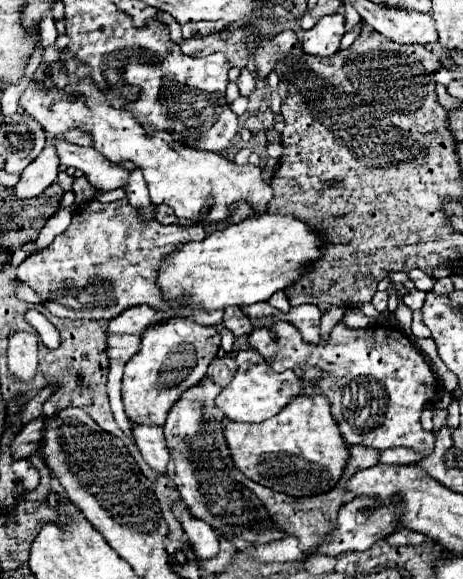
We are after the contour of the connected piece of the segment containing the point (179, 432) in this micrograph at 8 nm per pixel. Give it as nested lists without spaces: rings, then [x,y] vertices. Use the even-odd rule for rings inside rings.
[[[205,380],[201,386],[193,386],[185,390],[179,400],[173,404],[167,422],[165,422],[165,440],[169,448],[169,464],[167,474],[173,474],[181,500],[187,504],[195,518],[205,520],[209,526],[231,532],[245,542],[265,544],[273,540],[281,540],[283,532],[271,524],[271,518],[259,502],[259,498],[247,490],[243,484],[229,476],[231,470],[231,454],[227,440],[223,436],[223,420],[225,414],[215,406],[215,398],[219,396],[221,386]],[[201,448],[217,448],[215,456]]]

